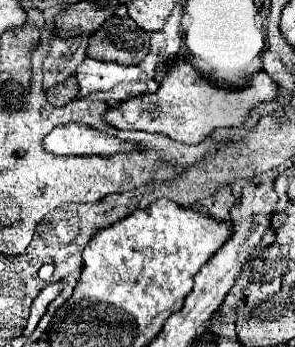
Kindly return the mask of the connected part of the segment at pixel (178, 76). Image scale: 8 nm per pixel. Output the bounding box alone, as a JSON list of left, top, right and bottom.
[105,59,279,145]

